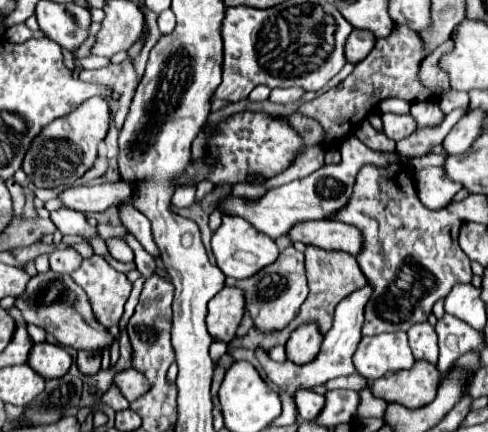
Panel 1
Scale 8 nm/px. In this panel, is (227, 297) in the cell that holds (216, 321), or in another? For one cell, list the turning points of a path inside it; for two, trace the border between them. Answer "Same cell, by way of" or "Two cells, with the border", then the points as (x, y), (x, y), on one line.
Same cell, by way of (217, 309)

